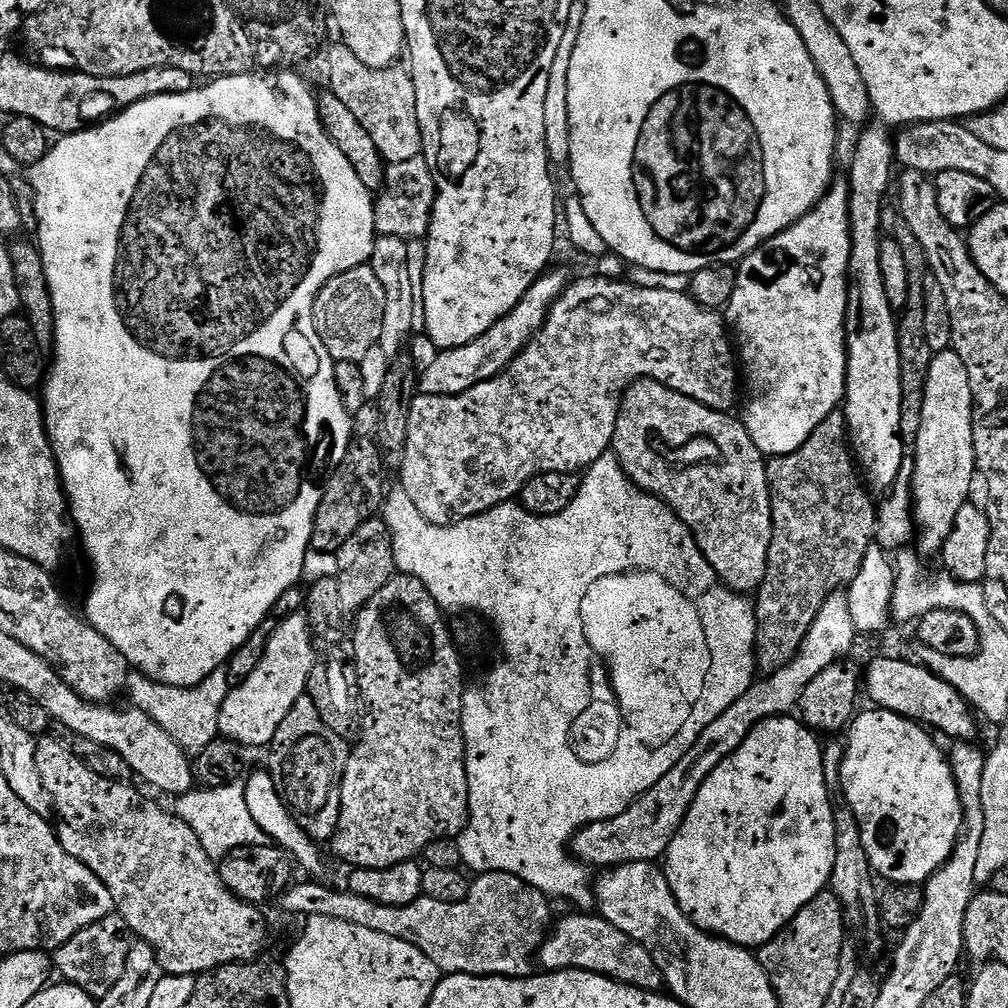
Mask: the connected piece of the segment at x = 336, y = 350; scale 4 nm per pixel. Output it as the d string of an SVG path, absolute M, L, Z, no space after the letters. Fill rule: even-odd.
M368 264L330 278L314 302L314 326L335 361L366 358L366 353L379 345L385 318L386 290Z

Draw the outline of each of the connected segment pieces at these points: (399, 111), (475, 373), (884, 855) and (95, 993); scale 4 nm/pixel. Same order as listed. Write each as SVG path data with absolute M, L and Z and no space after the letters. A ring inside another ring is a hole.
M336 42L328 52L327 87L345 106L353 112L354 118L362 122L366 134L374 138L380 157L388 164L410 162L410 158L421 155L424 143L418 122L418 102L411 71L390 68L371 68L366 62L354 58L354 54L342 42Z
M545 271L544 275L539 276L530 286L530 290L526 290L526 294L522 294L518 306L514 306L514 310L510 310L510 314L506 314L501 320L494 322L494 326L490 326L490 330L486 330L486 334L474 338L474 342L470 342L466 346L437 351L432 365L425 372L423 369L422 375L419 377L419 391L425 396L457 396L482 382L493 380L498 373L505 372L510 366L510 362L514 362L514 358L519 352L540 331L554 302L564 293L564 289L570 283L570 276L567 276L566 273L552 271Z
M861 711L846 732L848 740L842 764L844 793L858 818L862 846L866 846L873 873L888 884L923 886L952 857L964 825L964 811L952 773L952 761L932 741L933 733L927 727L893 712L871 711Z
M113 914L102 918L98 922L94 922L90 926L86 926L78 934L74 934L74 938L67 940L61 948L55 949L54 952L54 968L58 973L61 972L63 979L67 983L73 984L81 988L86 995L93 998L99 998L110 994L110 990L114 986L114 982L118 982L118 978L122 978L122 970L126 970L126 958L130 954L134 943L134 934L128 928L126 918L122 918L119 914Z

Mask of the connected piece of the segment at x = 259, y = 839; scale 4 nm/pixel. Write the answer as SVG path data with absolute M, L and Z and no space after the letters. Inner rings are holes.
M243 783L185 792L184 795L175 797L174 804L176 804L174 805L176 815L182 817L186 826L194 830L194 834L198 834L198 842L202 842L202 850L206 850L206 854L210 854L213 858L229 856L234 850L246 846L269 843L267 834L250 816Z

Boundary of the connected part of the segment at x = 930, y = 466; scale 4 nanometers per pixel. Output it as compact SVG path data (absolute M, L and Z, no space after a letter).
M951 350L946 352L938 352L933 355L930 362L930 374L926 382L926 390L924 391L924 405L922 406L922 422L920 423L920 432L914 437L914 449L916 454L917 469L914 470L912 482L912 506L914 509L915 527L918 529L918 544L920 540L919 551L926 554L926 552L939 553L947 542L954 522L958 518L958 512L962 510L962 506L969 503L972 492L972 479L977 479L978 473L976 471L976 451L974 450L974 430L972 429L972 413L974 405L972 402L972 391L970 390L970 374L966 374L966 366L962 362L962 358L958 358L958 354Z

